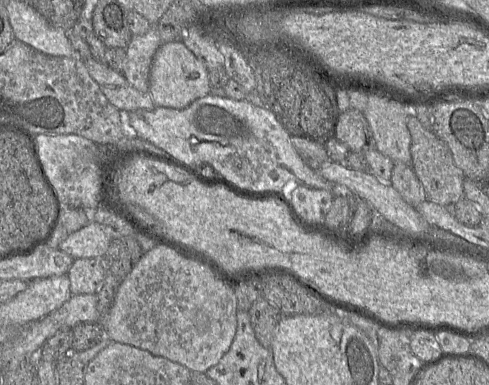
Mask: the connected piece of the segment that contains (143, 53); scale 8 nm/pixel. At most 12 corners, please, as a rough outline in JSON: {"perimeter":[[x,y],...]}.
{"perimeter":[[156,25],[132,36],[122,75],[149,92],[153,57],[162,45]]}

